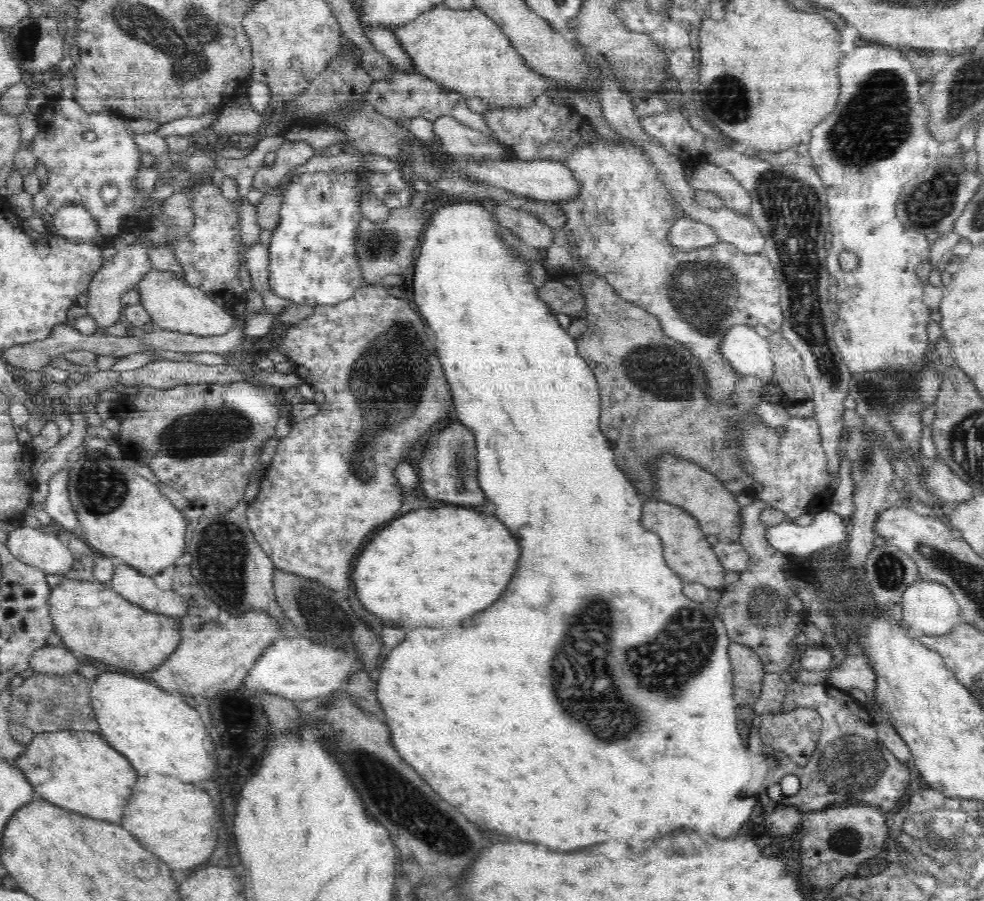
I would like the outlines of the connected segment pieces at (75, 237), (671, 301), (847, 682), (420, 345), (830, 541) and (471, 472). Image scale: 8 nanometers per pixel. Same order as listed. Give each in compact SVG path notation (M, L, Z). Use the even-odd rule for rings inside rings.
M68 205L52 214L52 226L56 235L63 236L76 244L98 241L100 231L96 219L83 206Z
M543 93L524 109L488 111L485 117L494 137L505 146L511 147L513 154L517 156L516 160L555 160L567 166L579 182L577 197L557 202L566 222L557 231L551 246L545 250L544 268L547 276L559 279L574 274L578 281L577 271L587 266L593 274L601 276L620 298L654 314L660 320L662 332L668 338L674 338L676 342L684 344L700 360L708 383L707 396L711 404L728 400L736 388L736 382L739 382L738 372L720 353L720 344L728 328L738 324L751 327L762 324L770 332L781 334L784 317L779 305L780 284L775 278L775 270L770 261L761 254L742 253L727 241L690 252L675 248L668 241L668 232L683 214L676 214L674 208L679 204L658 178L660 174L656 172L650 155L627 137L619 136L620 144L605 140L592 127L588 117L580 116L576 109L562 99L556 100ZM700 300L706 302L708 310L686 310L686 306L696 308Z
M863 654L852 655L834 667L825 678L827 684L832 685L841 695L848 695L852 688L859 688L866 693L865 705L873 706L874 689L876 688L876 677L872 667L869 666L867 656Z
M366 284L364 287L358 288L352 298L348 298L348 300L344 300L340 304L318 305L308 318L289 326L282 342L274 343L273 346L292 363L294 373L298 373L298 376L305 380L305 383L309 384L315 392L318 391L325 394L325 402L319 405L314 416L310 416L309 419L304 419L302 422L293 423L286 437L279 440L276 455L271 464L265 469L265 478L261 480L259 493L247 506L247 523L256 542L270 557L276 569L300 575L307 579L313 579L322 583L328 589L346 590L346 586L350 584L350 580L346 580L350 576L350 570L352 570L350 562L360 552L360 548L356 548L356 546L362 546L362 542L372 534L368 530L378 530L388 520L394 520L398 510L400 510L400 506L402 506L403 488L395 476L394 470L396 470L396 466L400 462L405 462L410 451L414 450L414 446L408 446L408 444L416 444L422 434L426 434L436 422L440 422L440 420L444 420L448 416L450 404L453 402L451 388L443 373L443 368L437 357L434 341L427 325L406 301L392 296L388 292L387 286L383 284ZM314 546L344 546L344 550L314 548Z
M827 509L816 515L810 526L785 521L776 527L768 527L766 539L780 552L807 557L834 544L843 549L849 538L848 527L844 518Z
M448 422L428 439L427 448L418 461L419 486L426 498L446 504L469 507L484 504L485 494L478 484L478 454L474 435L460 422Z

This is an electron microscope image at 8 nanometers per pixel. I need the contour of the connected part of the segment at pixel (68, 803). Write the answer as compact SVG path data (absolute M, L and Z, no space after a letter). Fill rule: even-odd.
M96 732L36 733L12 763L32 785L35 800L43 798L54 806L106 822L122 818L138 780L128 759Z

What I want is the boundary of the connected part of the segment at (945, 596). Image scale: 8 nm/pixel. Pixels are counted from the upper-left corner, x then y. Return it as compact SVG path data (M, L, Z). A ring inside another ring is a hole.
M916 580L906 588L900 604L903 610L901 623L916 634L944 635L962 622L961 610L955 596L946 586L936 582Z

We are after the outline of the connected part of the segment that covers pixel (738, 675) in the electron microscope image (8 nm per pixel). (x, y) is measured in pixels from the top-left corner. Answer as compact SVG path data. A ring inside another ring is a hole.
M731 643L728 656L733 672L733 697L737 705L751 706L761 693L765 670L760 657L745 644Z

